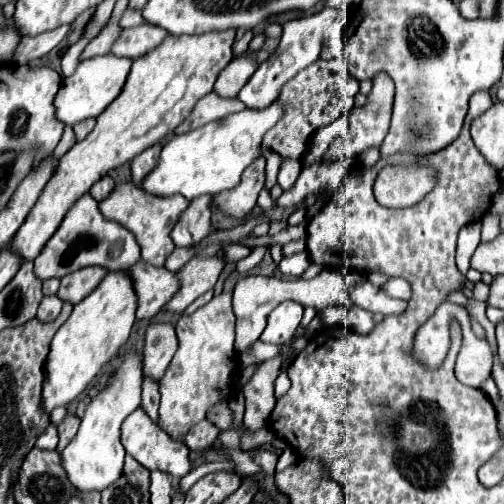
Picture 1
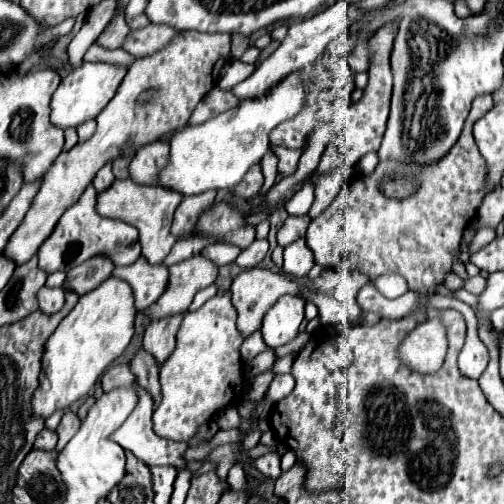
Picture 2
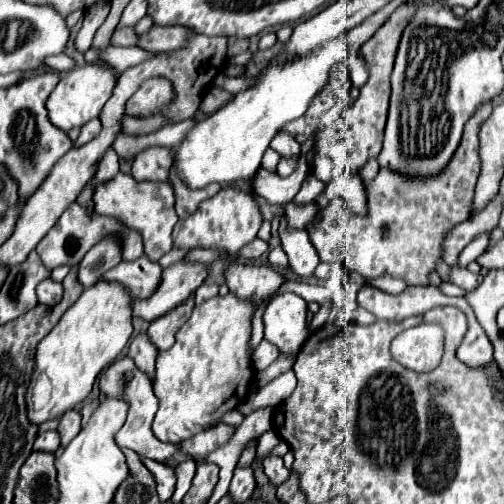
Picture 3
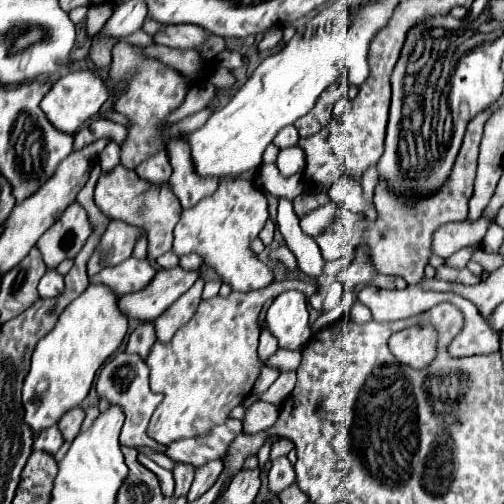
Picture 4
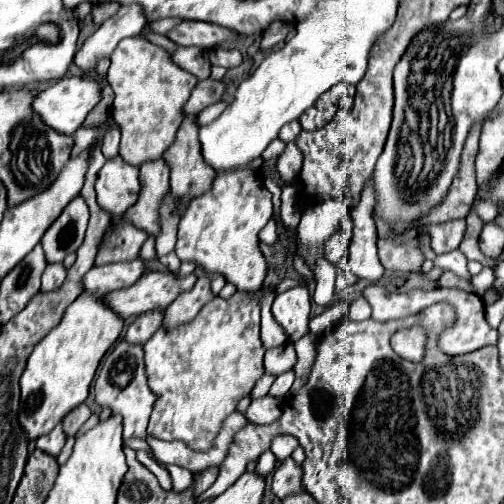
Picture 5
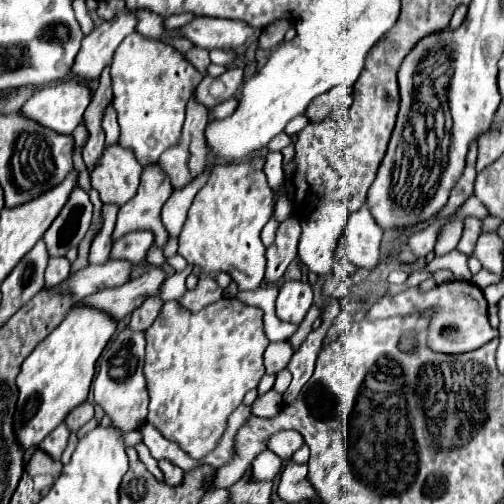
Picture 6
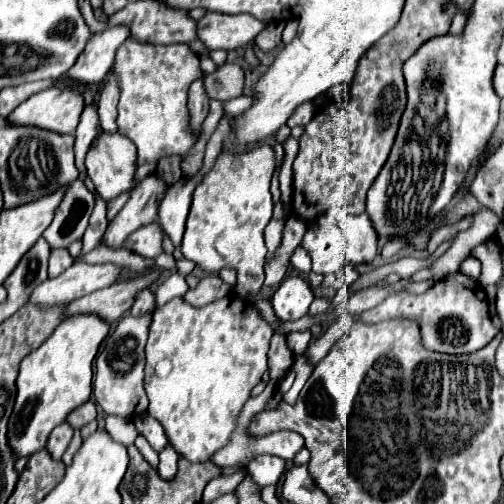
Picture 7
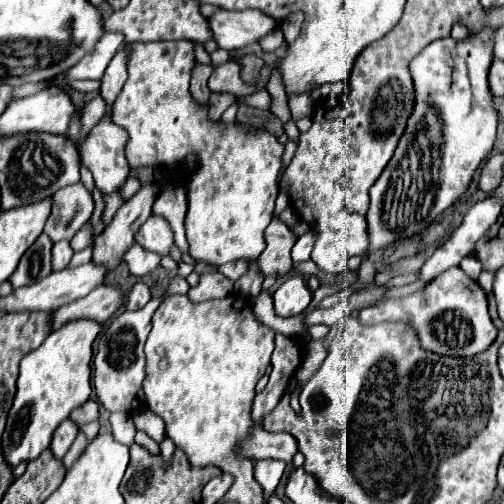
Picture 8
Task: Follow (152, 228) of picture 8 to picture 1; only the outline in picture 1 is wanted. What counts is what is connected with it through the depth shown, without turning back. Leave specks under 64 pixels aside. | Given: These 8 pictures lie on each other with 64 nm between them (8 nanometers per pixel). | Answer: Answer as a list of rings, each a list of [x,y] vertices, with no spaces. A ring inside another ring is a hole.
[[[82,268],[80,272],[72,272],[64,276],[64,280],[60,280],[60,288],[56,296],[62,302],[78,304],[84,296],[88,296],[100,284],[100,280],[106,274],[108,272],[104,272],[104,268]]]

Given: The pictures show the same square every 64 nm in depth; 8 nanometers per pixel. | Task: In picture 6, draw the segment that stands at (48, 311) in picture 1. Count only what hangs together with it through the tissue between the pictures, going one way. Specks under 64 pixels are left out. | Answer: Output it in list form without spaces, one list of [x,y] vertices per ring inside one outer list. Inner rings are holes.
[[[50,258],[44,280],[46,280],[46,288],[54,288],[60,282],[64,282],[64,278],[70,274],[70,262],[66,258]]]

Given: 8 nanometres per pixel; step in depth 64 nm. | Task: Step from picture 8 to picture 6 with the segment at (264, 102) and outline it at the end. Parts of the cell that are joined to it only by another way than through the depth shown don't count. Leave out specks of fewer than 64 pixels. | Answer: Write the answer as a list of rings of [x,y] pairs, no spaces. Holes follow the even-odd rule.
[[[230,98],[230,100],[224,100],[222,104],[210,108],[210,122],[212,122],[212,120],[222,120],[222,118],[230,116],[230,114],[236,110],[236,106],[238,106],[238,100]]]

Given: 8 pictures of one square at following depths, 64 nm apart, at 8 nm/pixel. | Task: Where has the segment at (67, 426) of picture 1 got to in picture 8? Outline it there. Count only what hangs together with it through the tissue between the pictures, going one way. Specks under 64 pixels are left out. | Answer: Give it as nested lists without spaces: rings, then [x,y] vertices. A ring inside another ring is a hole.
[[[90,398],[86,404],[82,404],[80,408],[76,408],[72,414],[70,414],[70,420],[78,426],[82,424],[88,424],[92,420],[98,418],[98,402],[94,398]]]

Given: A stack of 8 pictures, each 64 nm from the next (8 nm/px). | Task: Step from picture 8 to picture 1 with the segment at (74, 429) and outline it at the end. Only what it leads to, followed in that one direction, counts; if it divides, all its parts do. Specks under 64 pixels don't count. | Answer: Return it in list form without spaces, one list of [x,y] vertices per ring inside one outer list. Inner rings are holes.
[[[50,424],[46,428],[46,432],[42,432],[36,440],[36,448],[42,448],[42,450],[56,450],[56,444],[58,444],[58,432],[56,432],[56,426]]]

